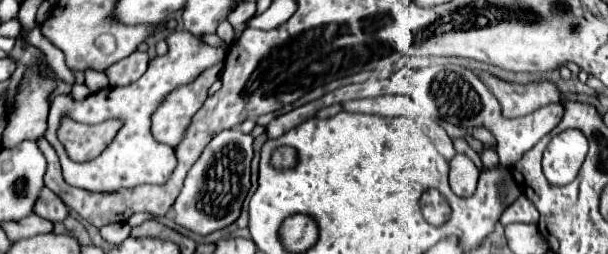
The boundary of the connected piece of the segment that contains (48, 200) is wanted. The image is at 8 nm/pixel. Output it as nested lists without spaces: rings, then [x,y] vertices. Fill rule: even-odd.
[[[48,188],[40,190],[40,198],[36,200],[36,210],[34,214],[50,220],[50,222],[62,222],[68,216],[68,208],[64,202]]]

